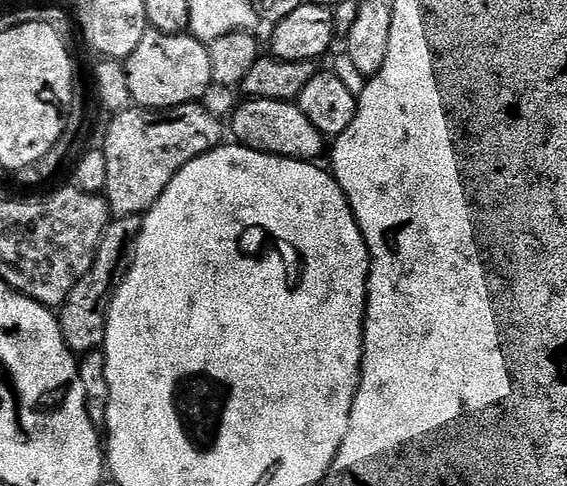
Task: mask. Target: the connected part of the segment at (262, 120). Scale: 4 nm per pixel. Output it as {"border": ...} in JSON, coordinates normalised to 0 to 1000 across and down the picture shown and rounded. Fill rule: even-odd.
{"border":[[[429,204],[402,247],[402,263],[413,270],[411,286],[453,313],[471,313],[481,321],[499,321],[517,329],[559,331],[561,319],[573,315],[577,290],[543,251],[543,243],[526,224],[524,212],[508,206]]]}

